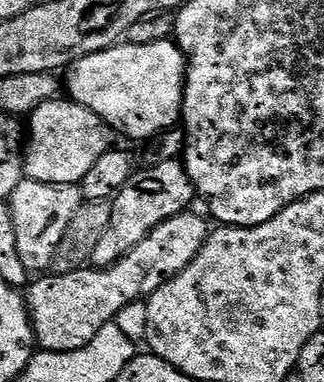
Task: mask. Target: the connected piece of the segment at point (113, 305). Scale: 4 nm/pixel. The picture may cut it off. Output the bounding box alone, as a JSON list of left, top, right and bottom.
[25,212,209,352]

